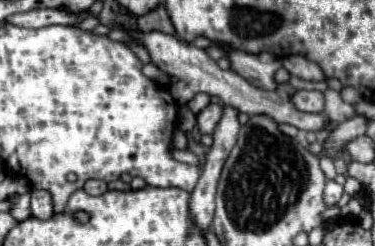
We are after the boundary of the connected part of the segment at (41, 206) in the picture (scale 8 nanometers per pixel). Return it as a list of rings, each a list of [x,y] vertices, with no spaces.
[[[31,190],[31,212],[35,218],[47,220],[53,216],[53,204],[51,196],[45,190]]]

